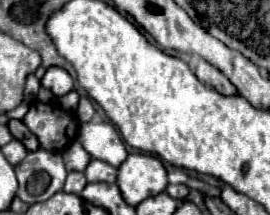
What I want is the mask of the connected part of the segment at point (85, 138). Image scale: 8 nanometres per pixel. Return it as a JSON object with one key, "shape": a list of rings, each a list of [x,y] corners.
{"shape":[[[96,120],[96,122],[80,124],[76,138],[80,140],[80,144],[84,146],[84,150],[92,158],[102,160],[102,162],[110,162],[116,168],[128,156],[122,136],[118,134],[118,130],[114,128],[114,124],[110,124],[110,122],[98,122]]]}

